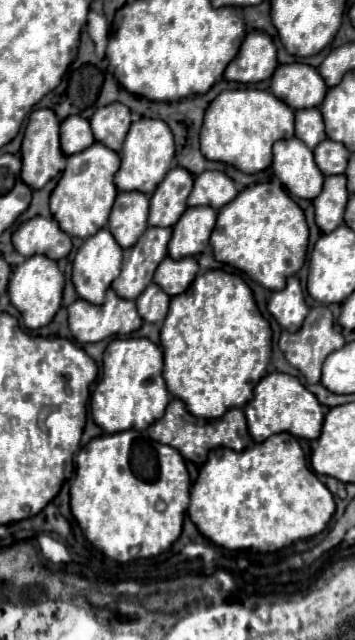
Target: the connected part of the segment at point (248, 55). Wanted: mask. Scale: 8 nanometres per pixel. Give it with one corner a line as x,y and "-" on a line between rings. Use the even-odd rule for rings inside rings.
250,31
238,51
238,55
230,61
230,65
224,71
224,79
228,81
236,81
236,83
258,83
264,79
270,79
274,69
276,69
278,61
276,61
276,47
272,43
272,39
262,33
262,31

